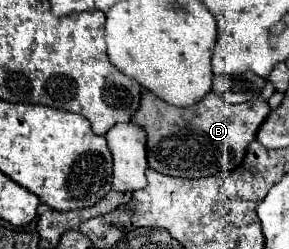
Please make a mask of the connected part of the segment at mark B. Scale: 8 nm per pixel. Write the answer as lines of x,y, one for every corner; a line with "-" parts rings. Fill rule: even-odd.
143,91
141,107
133,123
147,131
149,167
173,177
209,177
221,171
233,171
243,161
247,145
255,139
257,129
269,115
265,99
253,99
239,105
225,103
213,91
193,107
179,109
165,103
151,91

